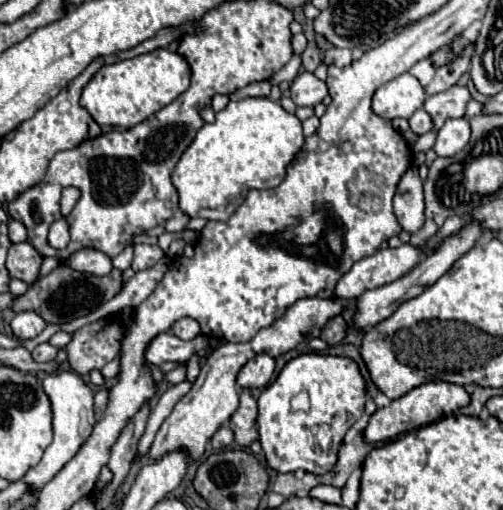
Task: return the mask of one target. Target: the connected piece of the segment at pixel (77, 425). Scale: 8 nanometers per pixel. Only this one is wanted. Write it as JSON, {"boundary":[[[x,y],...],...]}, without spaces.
{"boundary":[[[59,369],[57,373],[49,373],[43,379],[43,391],[47,393],[53,409],[53,443],[45,449],[43,459],[31,471],[27,471],[25,481],[31,485],[31,491],[37,493],[45,483],[49,483],[81,449],[81,445],[89,439],[97,419],[93,411],[93,389],[85,379],[73,369]]]}

